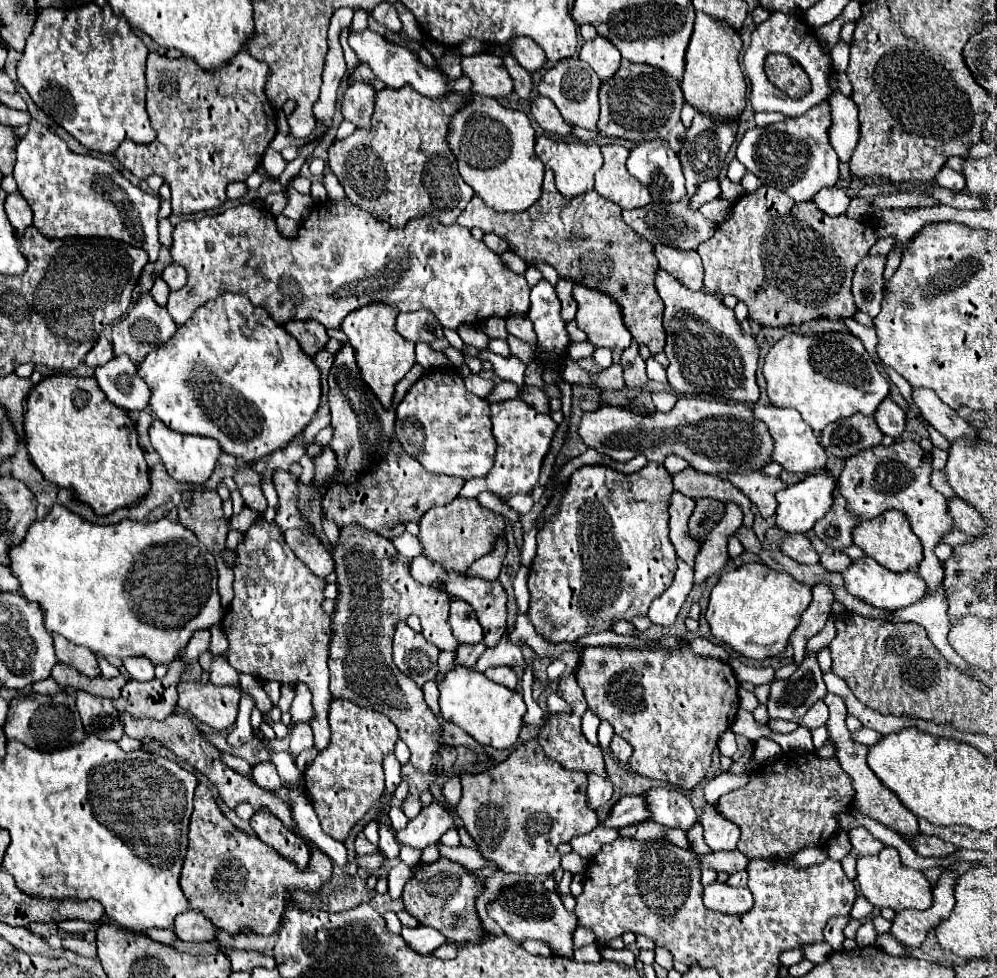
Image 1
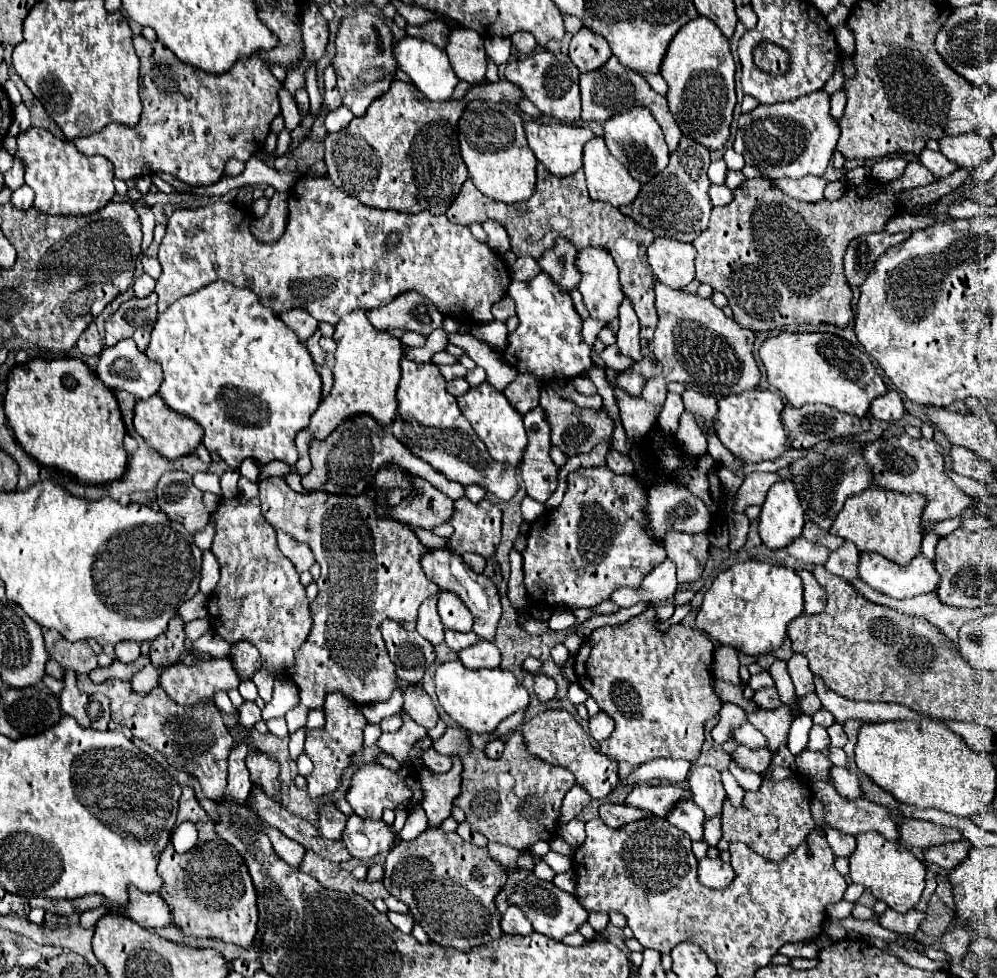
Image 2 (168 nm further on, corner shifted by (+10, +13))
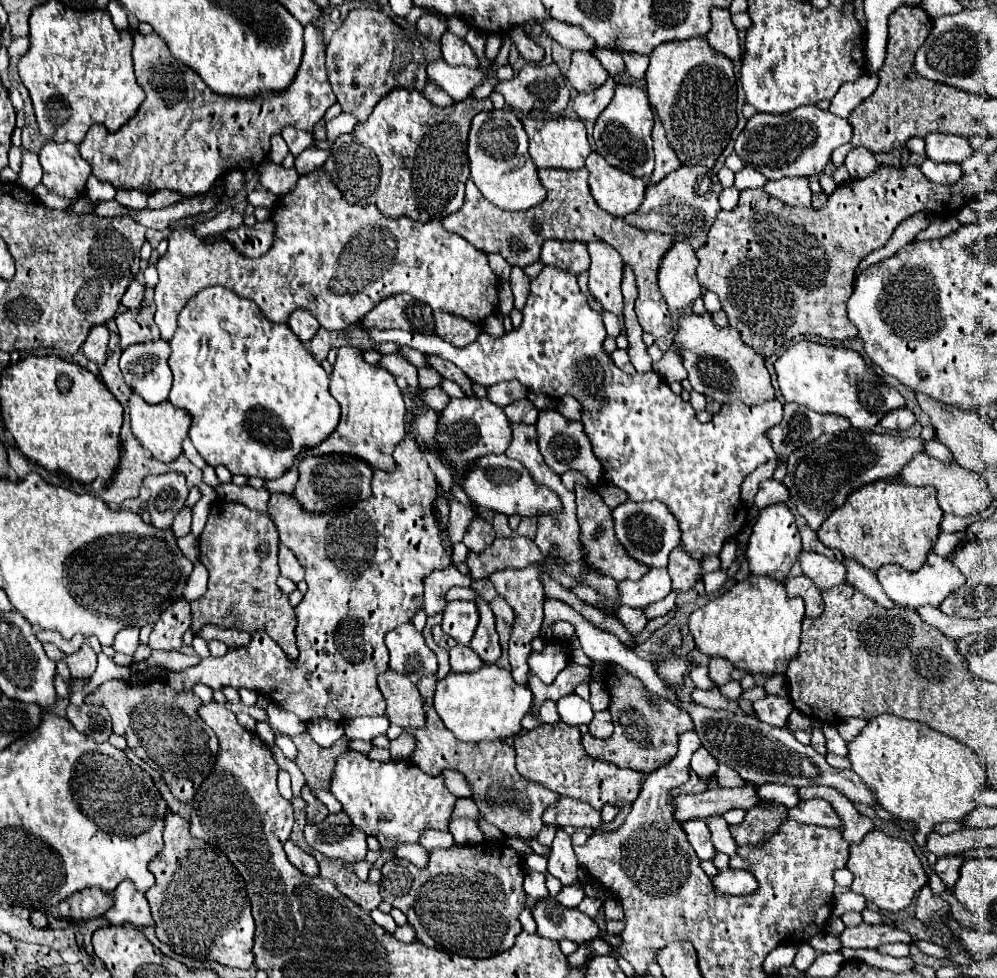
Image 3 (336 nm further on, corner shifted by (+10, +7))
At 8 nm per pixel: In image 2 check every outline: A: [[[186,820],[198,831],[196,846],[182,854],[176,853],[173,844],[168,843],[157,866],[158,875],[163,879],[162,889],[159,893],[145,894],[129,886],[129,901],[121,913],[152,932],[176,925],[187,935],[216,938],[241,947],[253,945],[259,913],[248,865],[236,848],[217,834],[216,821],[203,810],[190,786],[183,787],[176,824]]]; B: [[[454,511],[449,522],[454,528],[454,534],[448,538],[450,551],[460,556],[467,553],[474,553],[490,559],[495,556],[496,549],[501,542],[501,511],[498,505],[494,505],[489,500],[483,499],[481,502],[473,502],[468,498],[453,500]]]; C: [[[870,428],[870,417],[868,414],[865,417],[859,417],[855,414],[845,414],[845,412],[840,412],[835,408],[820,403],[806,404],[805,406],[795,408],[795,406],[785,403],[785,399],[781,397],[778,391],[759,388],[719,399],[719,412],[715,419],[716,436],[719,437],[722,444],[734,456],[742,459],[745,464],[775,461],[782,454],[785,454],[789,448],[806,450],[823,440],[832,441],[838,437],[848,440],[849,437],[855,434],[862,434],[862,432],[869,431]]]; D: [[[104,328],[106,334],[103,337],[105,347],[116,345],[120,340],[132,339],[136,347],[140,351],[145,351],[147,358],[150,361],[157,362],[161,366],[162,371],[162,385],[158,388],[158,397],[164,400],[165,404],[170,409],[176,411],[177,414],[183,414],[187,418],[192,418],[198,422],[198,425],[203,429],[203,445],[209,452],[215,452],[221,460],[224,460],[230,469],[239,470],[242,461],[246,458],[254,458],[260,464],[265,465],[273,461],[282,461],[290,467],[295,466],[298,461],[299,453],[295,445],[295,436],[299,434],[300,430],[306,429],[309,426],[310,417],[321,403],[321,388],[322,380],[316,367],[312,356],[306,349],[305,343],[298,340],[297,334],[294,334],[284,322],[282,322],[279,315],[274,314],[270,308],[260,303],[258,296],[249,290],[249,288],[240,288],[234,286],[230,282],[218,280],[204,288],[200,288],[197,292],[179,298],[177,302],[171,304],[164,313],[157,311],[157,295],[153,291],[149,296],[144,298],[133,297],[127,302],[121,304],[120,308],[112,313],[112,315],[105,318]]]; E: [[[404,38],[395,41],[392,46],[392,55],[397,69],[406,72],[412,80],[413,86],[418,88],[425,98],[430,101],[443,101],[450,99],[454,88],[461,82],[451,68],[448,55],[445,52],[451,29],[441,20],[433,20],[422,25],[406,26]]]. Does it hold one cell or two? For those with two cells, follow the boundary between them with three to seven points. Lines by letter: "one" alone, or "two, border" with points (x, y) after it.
A: two, border (159, 893), (172, 911), (175, 924)
B: one
C: two, border (785, 403), (781, 411), (781, 422), (790, 438), (790, 447)
D: two, border (159, 313), (151, 329), (150, 339), (145, 347), (145, 351)
E: two, border (407, 36), (426, 39), (444, 50)

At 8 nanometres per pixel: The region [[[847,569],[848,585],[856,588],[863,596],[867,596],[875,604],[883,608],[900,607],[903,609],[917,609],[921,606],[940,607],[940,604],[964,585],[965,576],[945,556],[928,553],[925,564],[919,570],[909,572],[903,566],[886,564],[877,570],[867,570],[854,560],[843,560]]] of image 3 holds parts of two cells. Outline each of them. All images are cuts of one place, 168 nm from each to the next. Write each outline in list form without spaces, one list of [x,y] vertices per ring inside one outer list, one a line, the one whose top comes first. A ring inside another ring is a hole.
[[[928,553],[925,564],[919,570],[909,572],[903,566],[897,564],[886,564],[877,570],[879,584],[882,585],[886,596],[898,605],[907,606],[909,609],[917,609],[921,606],[940,607],[940,604],[964,585],[965,576],[945,556]]]
[[[845,559],[843,562],[847,569],[849,586],[856,588],[863,596],[867,596],[867,598],[870,598],[871,601],[883,608],[900,607],[907,609],[907,606],[898,605],[886,596],[882,585],[879,584],[877,573],[867,570],[867,568],[864,568],[864,566],[861,566],[854,560]]]

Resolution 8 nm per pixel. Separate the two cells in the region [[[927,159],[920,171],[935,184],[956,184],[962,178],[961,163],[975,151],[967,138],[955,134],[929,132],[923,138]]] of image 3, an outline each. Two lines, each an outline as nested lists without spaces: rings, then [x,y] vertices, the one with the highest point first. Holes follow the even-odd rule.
[[[929,132],[923,140],[925,155],[934,162],[961,164],[975,151],[967,138],[955,134]]]
[[[925,159],[921,164],[920,171],[928,180],[935,184],[949,185],[956,184],[962,178],[961,164],[957,163],[939,163],[933,160]]]

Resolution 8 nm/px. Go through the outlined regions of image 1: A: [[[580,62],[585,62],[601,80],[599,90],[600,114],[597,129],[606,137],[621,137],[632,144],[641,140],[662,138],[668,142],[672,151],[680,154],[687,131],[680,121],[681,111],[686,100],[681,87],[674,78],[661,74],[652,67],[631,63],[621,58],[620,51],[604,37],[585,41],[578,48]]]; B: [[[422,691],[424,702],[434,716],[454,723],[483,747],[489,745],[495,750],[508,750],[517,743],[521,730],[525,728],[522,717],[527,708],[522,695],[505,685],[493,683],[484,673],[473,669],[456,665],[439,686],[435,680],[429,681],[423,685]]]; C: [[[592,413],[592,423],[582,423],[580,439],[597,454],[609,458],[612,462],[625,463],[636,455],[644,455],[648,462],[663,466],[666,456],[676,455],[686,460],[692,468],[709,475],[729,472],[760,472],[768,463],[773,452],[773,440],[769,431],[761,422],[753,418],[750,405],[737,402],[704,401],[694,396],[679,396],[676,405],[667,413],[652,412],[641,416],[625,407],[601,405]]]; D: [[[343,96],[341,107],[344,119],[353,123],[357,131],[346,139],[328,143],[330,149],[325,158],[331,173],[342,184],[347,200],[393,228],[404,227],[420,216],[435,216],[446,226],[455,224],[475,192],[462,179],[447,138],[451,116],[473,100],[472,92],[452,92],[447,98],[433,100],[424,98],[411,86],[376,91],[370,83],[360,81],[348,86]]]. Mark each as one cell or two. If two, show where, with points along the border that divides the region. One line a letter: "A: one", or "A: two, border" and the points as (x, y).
A: two, border (621, 58), (614, 74), (601, 82)
B: two, border (439, 686), (438, 705), (440, 716)
C: one
D: two, border (377, 91), (374, 97), (374, 109), (370, 117), (370, 128), (367, 130), (357, 129)

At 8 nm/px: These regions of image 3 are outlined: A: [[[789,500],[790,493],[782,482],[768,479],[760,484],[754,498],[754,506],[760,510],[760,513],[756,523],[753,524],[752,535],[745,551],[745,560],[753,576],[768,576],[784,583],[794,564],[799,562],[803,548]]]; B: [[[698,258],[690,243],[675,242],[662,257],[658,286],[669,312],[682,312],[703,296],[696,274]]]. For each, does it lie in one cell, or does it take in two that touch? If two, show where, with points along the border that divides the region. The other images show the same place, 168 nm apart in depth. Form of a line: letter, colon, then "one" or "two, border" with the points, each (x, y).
A: two, border (788, 504), (782, 502), (772, 503), (760, 510)
B: one

